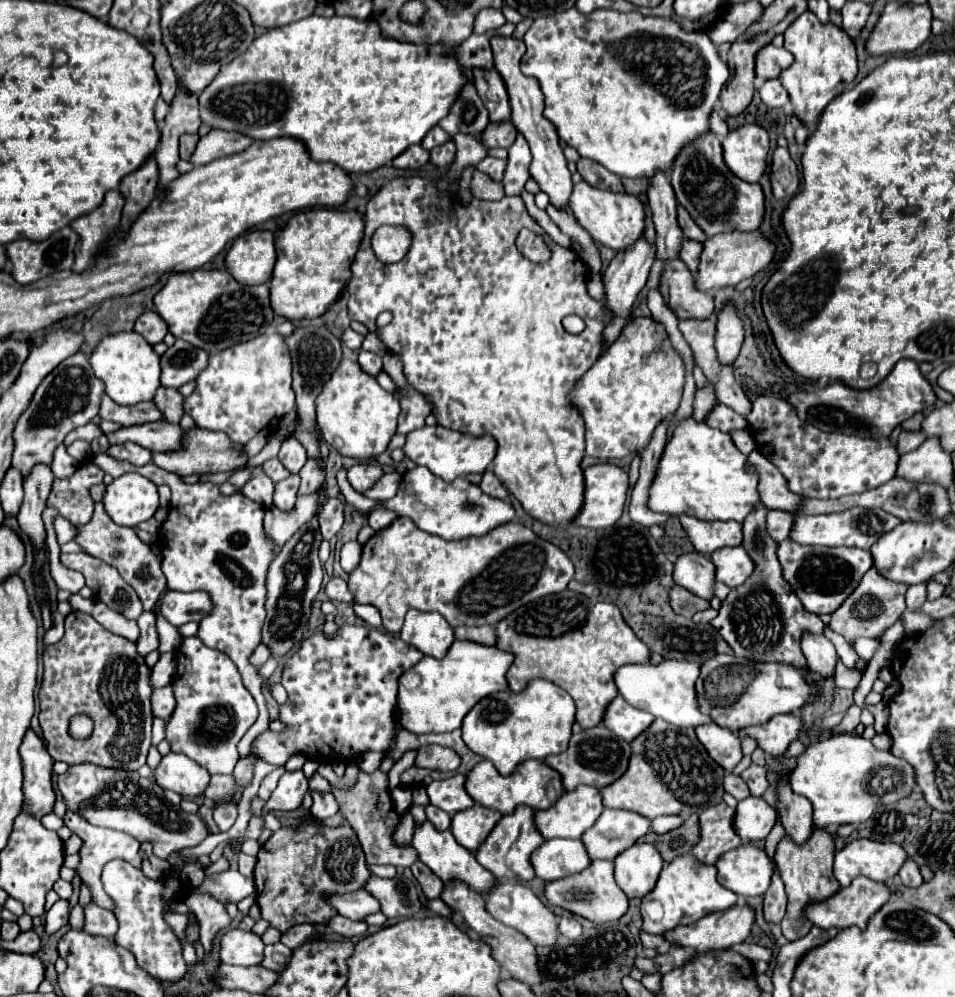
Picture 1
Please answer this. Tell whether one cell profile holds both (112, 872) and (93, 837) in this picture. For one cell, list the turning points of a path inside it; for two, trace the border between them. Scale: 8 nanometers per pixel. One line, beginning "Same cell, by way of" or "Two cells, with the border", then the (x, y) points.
Two cells, with the border (114, 911), (116, 903), (104, 890), (101, 879), (104, 866), (111, 862), (111, 859), (122, 859), (132, 864), (133, 867), (141, 869)

